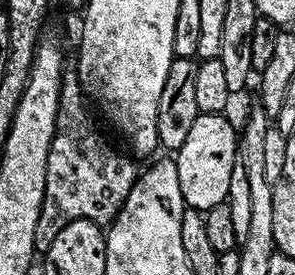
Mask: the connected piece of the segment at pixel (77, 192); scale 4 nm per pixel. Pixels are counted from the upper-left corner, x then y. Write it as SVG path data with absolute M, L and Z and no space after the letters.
M71 70L64 71L57 126L45 166L45 198L35 231L35 251L39 254L47 253L53 238L57 238L69 222L91 220L100 226L110 225L123 209L125 198L137 179L134 162L122 156L95 129L95 120L87 104L89 100L78 75Z

